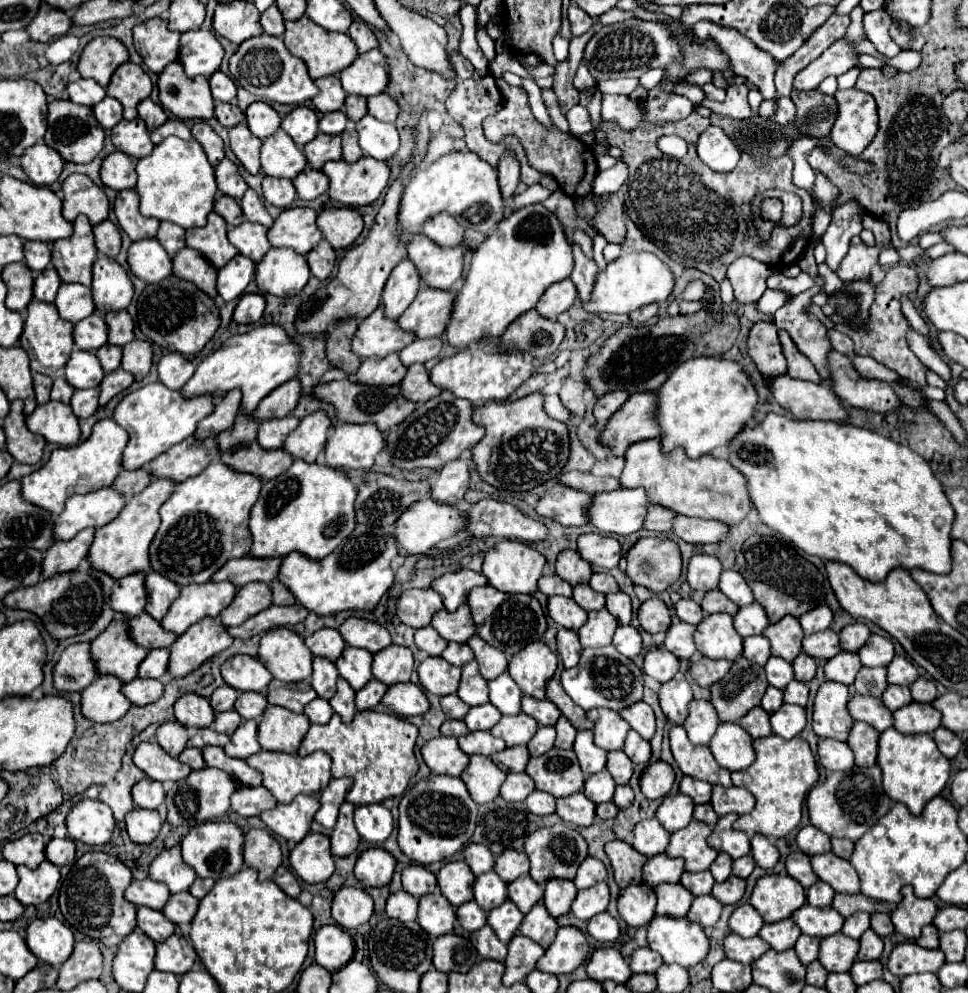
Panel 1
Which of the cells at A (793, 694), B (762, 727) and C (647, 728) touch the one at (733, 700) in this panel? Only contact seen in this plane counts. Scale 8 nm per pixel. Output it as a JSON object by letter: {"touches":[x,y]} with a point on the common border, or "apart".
{"A":"apart","B":{"touches":[748,712]},"C":"apart"}

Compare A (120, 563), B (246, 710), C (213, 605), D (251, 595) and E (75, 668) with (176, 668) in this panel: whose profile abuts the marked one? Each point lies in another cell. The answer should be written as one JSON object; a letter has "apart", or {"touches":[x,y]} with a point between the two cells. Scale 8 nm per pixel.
{"A":"apart","B":"apart","C":{"touches":[196,623]},"D":{"touches":[222,623]},"E":"apart"}

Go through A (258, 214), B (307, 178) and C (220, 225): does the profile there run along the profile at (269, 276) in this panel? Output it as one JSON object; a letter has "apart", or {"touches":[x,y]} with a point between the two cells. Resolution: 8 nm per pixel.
{"A":"apart","B":"apart","C":"apart"}

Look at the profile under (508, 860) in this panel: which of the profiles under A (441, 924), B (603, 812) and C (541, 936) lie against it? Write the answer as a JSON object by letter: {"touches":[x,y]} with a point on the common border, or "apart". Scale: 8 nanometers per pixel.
{"A":"apart","B":"apart","C":"apart"}

